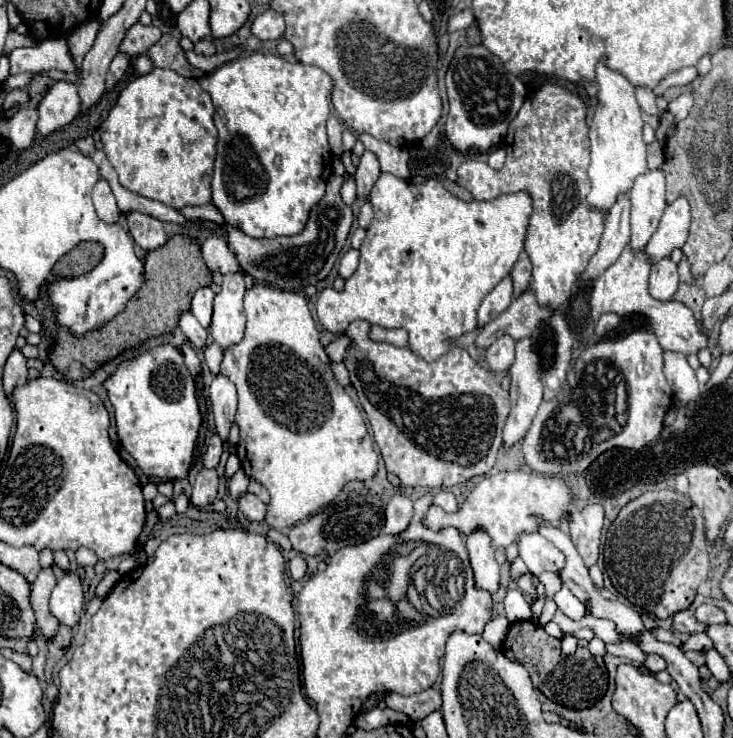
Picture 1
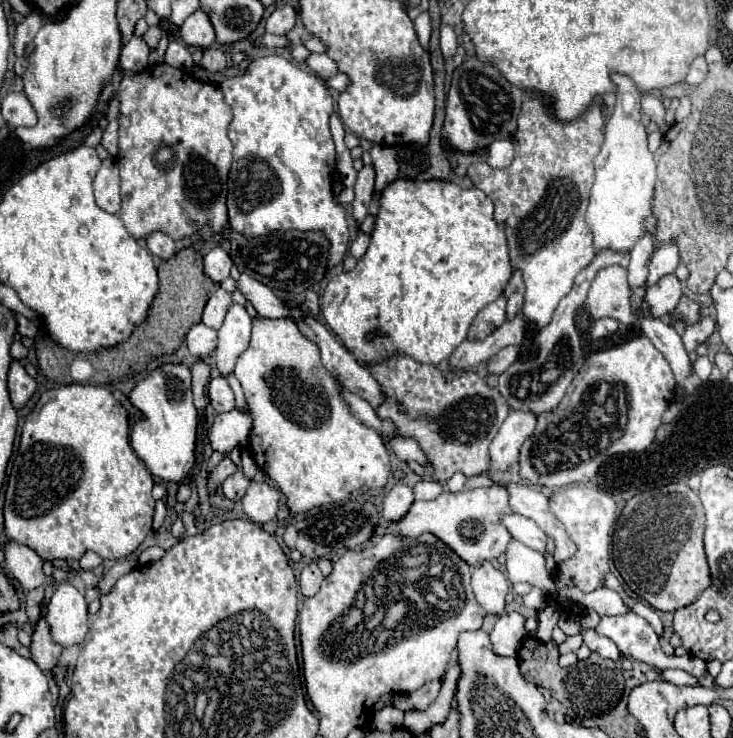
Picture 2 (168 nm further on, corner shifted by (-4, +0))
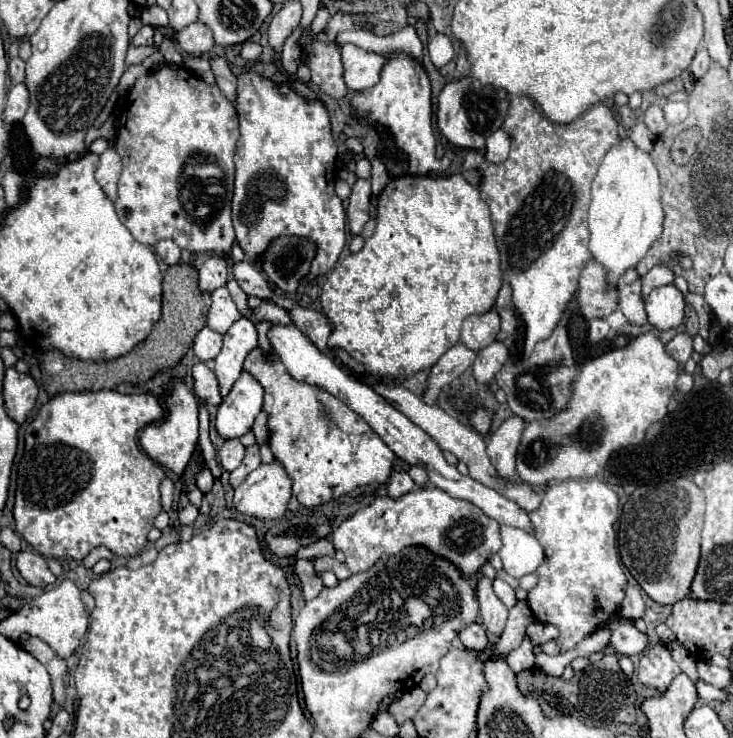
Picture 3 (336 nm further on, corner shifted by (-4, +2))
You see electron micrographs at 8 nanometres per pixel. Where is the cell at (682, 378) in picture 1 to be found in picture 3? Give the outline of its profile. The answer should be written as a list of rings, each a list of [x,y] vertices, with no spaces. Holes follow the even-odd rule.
[[[637,278],[631,284],[621,284],[619,286],[619,306],[633,326],[643,326],[647,324],[647,312],[645,312],[645,302],[641,296],[641,280]]]

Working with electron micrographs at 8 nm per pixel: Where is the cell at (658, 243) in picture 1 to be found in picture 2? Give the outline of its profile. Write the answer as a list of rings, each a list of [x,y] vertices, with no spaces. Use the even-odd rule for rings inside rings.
[[[673,242],[663,244],[651,258],[649,264],[649,278],[647,278],[647,286],[653,286],[657,280],[661,280],[667,274],[673,274],[675,268],[679,264],[679,250]]]

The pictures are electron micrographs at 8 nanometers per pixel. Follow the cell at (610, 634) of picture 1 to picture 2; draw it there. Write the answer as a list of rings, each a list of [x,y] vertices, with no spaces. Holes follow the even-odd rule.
[[[627,612],[623,616],[603,616],[599,626],[597,626],[597,632],[611,638],[617,648],[621,650],[623,656],[627,658],[635,658],[635,660],[641,660],[641,662],[647,662],[651,666],[657,666],[657,668],[681,668],[697,678],[701,678],[705,674],[705,660],[697,658],[697,656],[691,656],[691,654],[685,654],[685,656],[665,656],[661,646],[659,646],[659,636],[655,634],[655,630],[651,628],[649,622],[645,622],[641,616],[633,614],[633,612]]]

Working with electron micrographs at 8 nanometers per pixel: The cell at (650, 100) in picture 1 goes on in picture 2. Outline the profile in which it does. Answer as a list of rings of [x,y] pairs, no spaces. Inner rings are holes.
[[[645,94],[643,100],[641,100],[641,106],[643,106],[643,112],[649,116],[649,120],[659,126],[659,132],[665,134],[669,126],[665,122],[665,106],[663,106],[663,100],[659,96],[655,96],[655,94]]]

